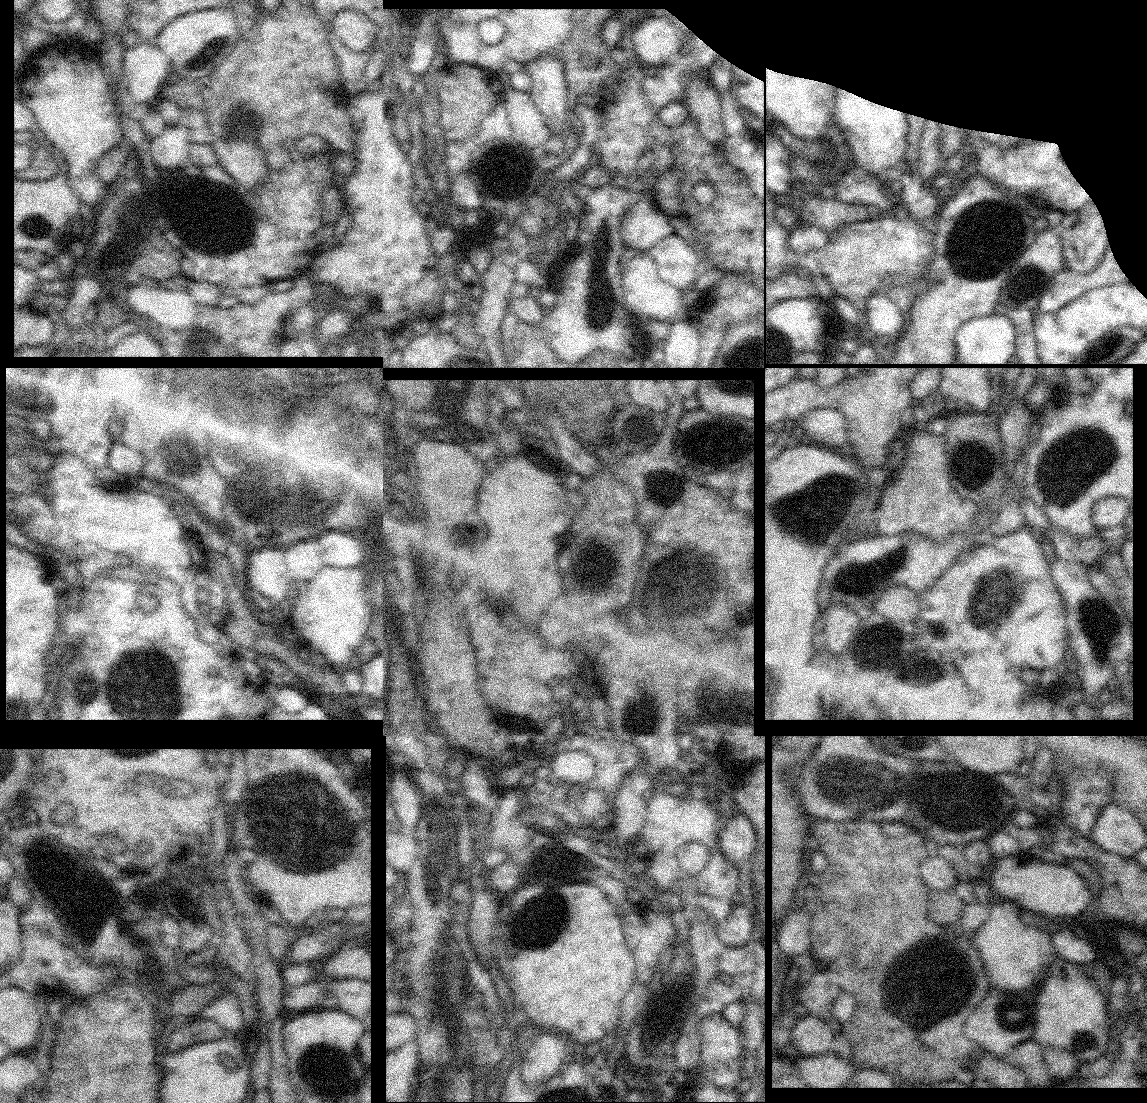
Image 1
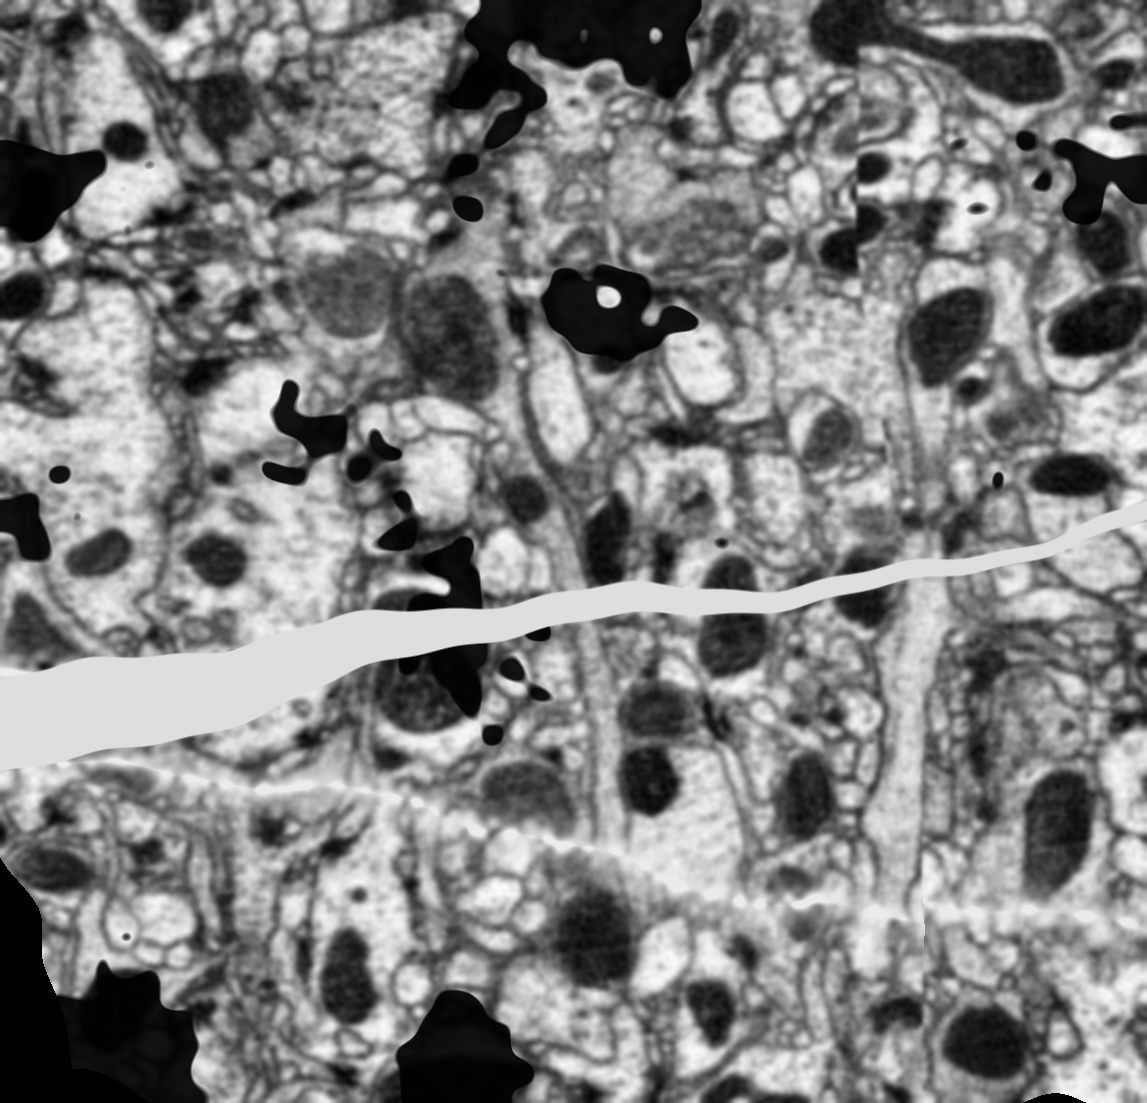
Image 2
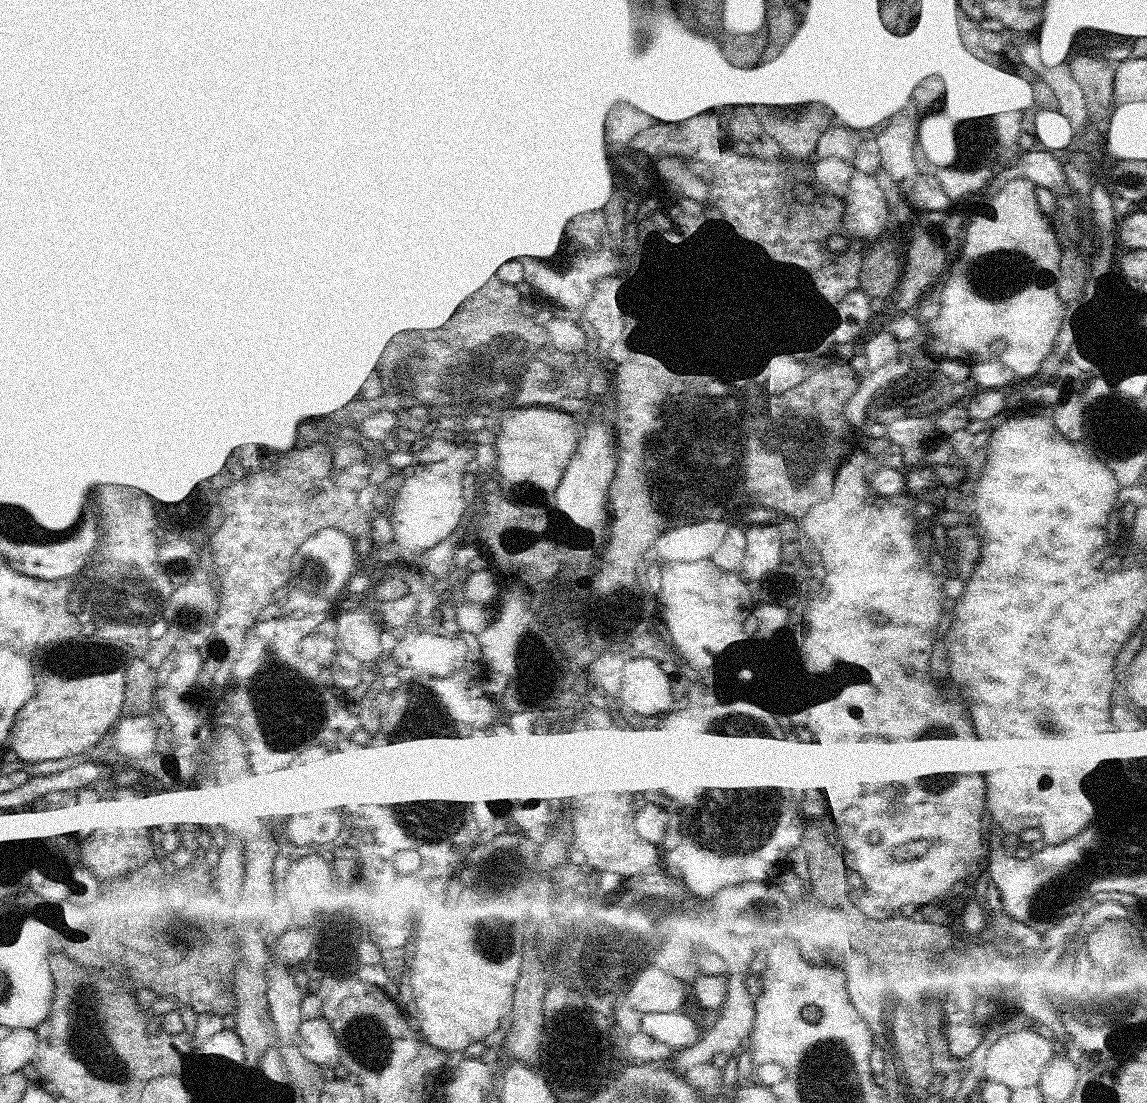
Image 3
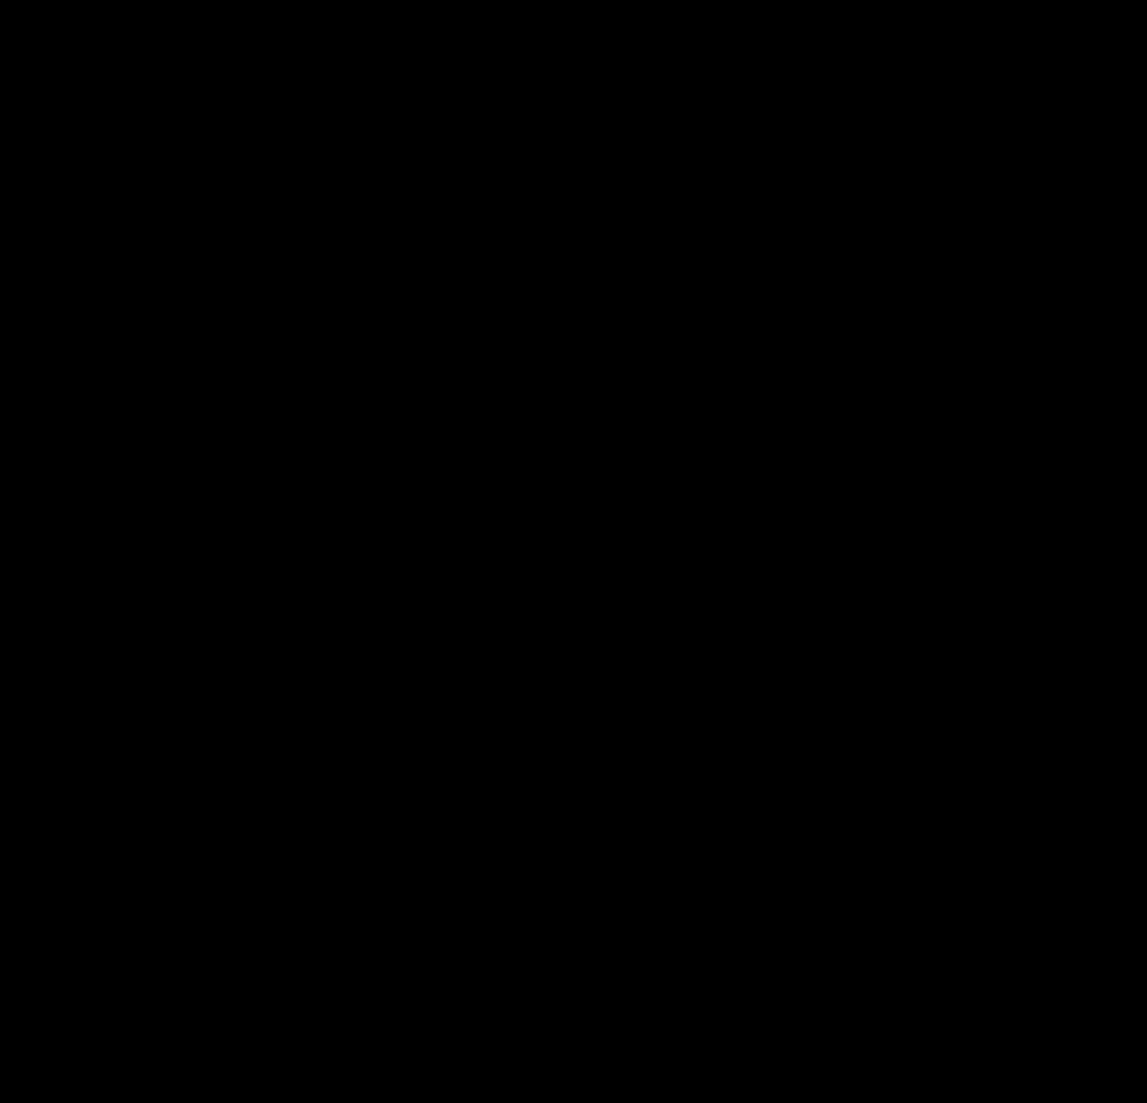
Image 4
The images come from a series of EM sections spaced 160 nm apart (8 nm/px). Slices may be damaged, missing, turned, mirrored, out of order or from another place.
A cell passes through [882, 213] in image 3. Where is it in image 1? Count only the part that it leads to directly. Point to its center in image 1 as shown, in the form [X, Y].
[171, 151]

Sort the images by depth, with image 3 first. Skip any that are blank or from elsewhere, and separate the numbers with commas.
3, 2, 1

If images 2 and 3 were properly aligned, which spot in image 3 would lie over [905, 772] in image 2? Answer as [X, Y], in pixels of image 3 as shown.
[239, 925]

